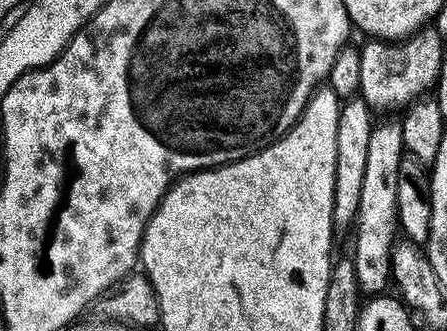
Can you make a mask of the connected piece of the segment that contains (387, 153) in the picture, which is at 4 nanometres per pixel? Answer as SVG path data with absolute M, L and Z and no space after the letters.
M400 119L386 120L389 120L386 124L378 123L374 127L371 142L367 142L367 167L363 174L363 190L359 193L359 210L355 221L357 237L353 240L351 253L355 274L359 278L359 288L365 294L381 294L388 289L385 287L390 287L391 254L399 232L395 190L399 179L399 166L406 151Z

